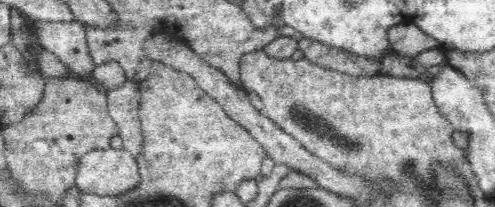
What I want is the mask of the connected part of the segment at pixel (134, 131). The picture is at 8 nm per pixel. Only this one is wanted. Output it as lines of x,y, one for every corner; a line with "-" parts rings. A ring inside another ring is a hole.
127,78
119,87
107,93
107,111
115,122
123,148
136,158
143,149
143,134
140,126
139,82

